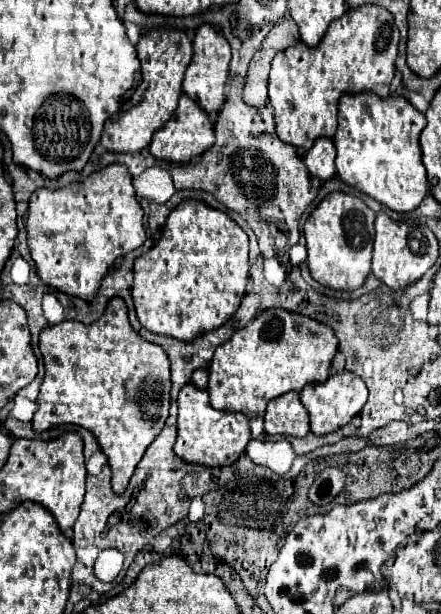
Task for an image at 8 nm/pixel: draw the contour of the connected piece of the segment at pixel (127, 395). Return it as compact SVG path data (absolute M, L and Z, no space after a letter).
M110 301L104 315L92 325L78 325L78 321L62 321L54 327L46 327L40 333L40 353L44 359L44 381L38 393L38 411L34 413L32 425L36 433L48 431L56 425L80 425L96 437L102 453L108 457L112 469L112 489L122 495L128 481L142 459L148 445L162 431L168 409L170 409L170 363L168 355L160 345L142 339L130 325L126 305Z

